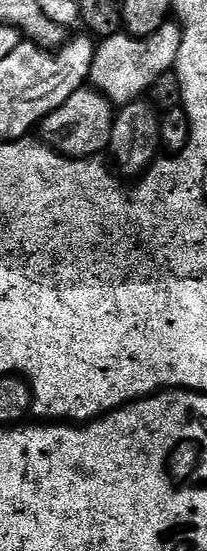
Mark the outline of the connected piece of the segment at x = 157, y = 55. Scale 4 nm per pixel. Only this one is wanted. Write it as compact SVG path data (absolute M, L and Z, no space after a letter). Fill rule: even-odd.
M168 21L146 39L137 39L125 33L110 35L97 44L89 82L105 93L115 105L143 98L147 94L145 91L149 92L163 75L175 70L173 67L178 63L181 44L182 28L174 21Z

